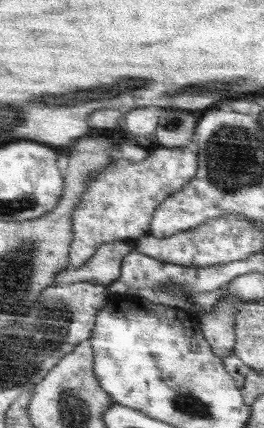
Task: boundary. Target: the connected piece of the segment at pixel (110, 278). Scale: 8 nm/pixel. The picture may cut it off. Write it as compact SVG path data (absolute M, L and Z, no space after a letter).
M122 242L107 243L97 247L95 255L81 268L70 269L59 273L54 280L54 285L77 283L99 283L107 286L120 277L122 260L132 250L132 245Z

